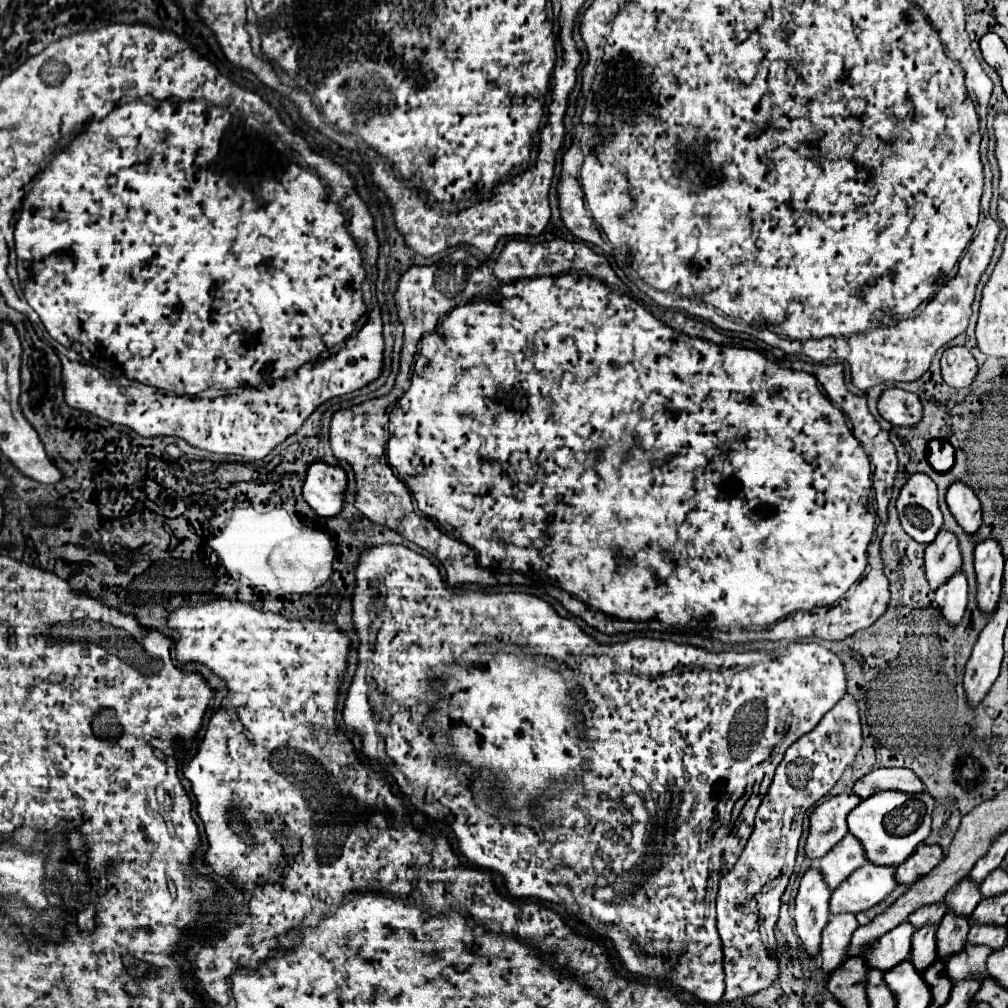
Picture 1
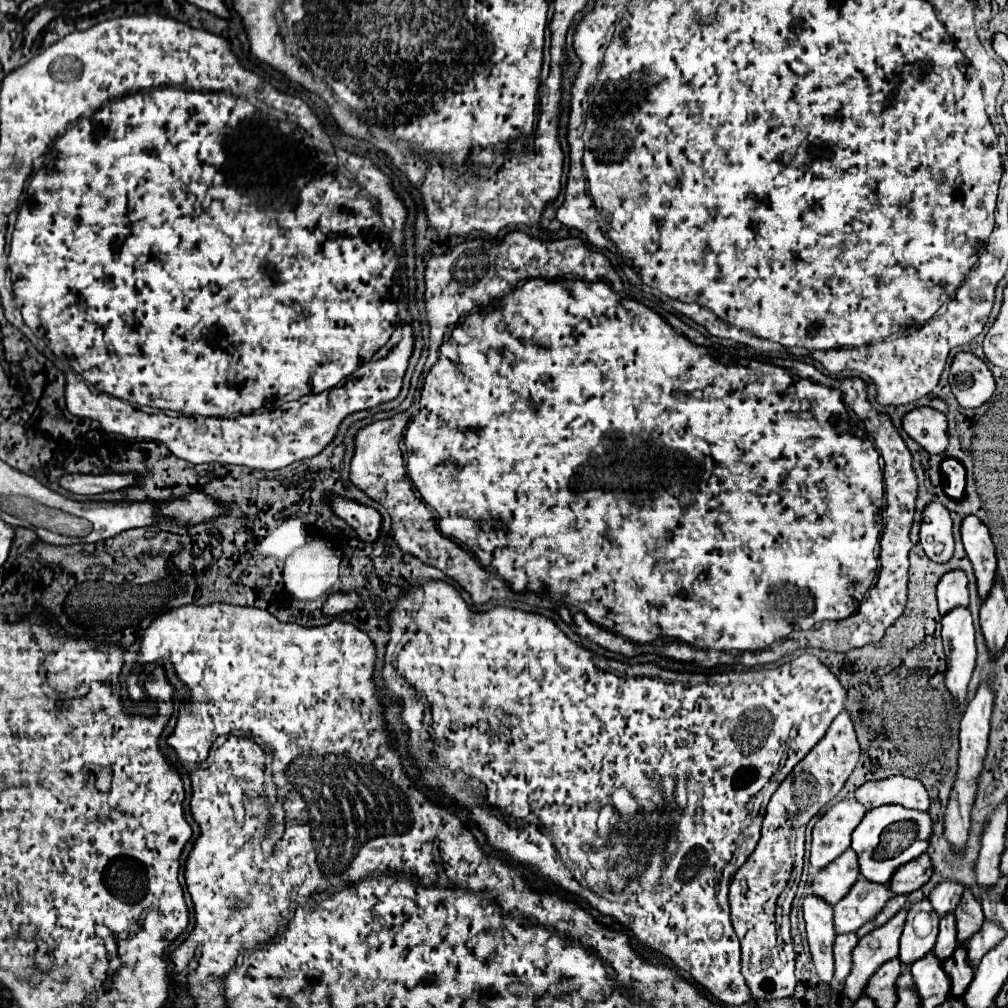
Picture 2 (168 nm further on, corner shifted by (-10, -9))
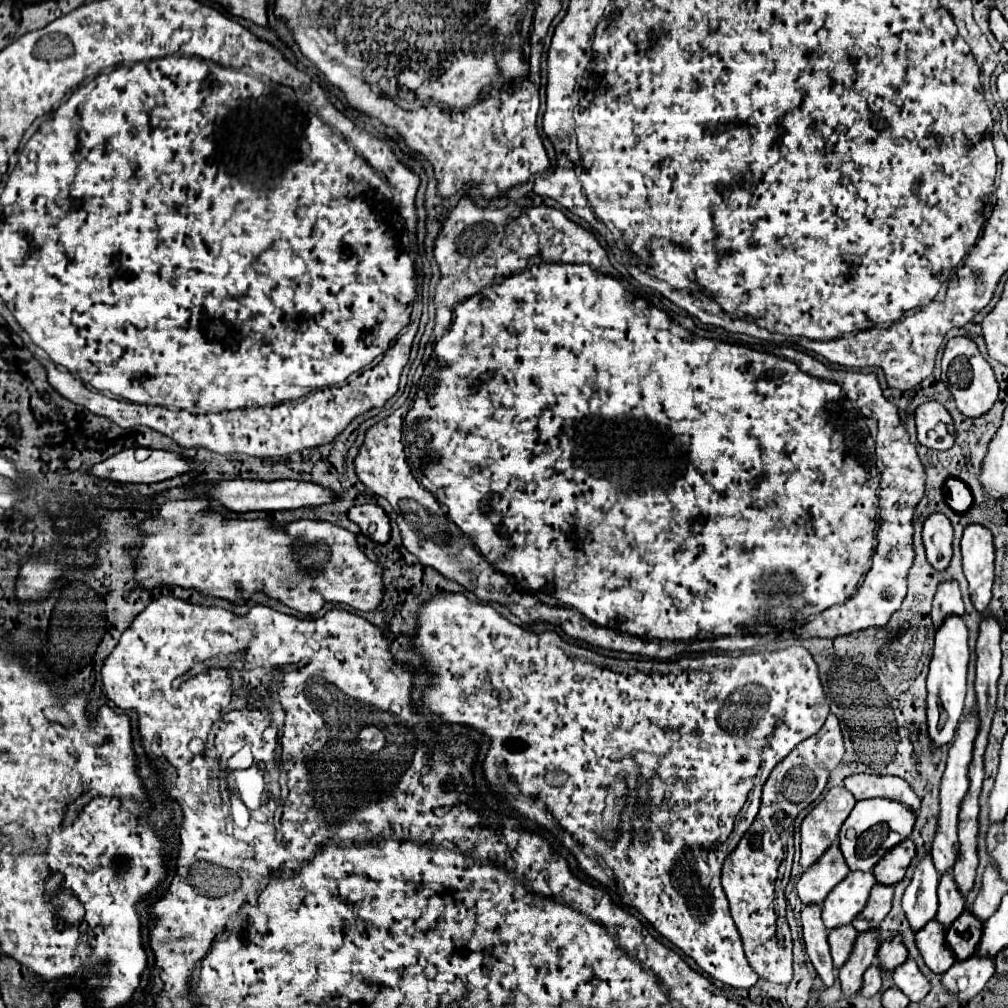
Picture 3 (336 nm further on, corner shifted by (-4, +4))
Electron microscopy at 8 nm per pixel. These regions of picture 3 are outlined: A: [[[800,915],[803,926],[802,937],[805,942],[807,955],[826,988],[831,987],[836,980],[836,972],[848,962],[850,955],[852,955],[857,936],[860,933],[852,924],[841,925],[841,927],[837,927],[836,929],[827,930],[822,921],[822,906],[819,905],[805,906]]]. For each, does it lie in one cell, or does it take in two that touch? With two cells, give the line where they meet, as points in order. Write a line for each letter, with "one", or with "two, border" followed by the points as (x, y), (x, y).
A: two, border (829, 930), (826, 940), (835, 972)

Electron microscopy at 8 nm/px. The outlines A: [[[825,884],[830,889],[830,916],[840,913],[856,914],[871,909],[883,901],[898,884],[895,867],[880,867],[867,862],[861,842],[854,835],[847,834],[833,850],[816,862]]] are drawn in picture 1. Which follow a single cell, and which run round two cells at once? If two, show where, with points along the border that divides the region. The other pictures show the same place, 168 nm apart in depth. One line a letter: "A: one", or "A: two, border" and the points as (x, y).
A: two, border (866, 862), (849, 874), (832, 892)

